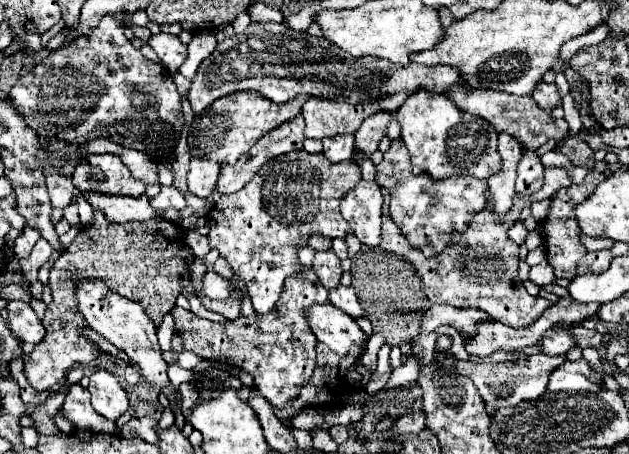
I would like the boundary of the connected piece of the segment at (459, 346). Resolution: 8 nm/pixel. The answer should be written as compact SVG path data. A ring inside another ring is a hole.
M440 326L435 331L449 331L452 340L451 348L446 352L448 356L455 356L457 359L467 361L470 355L466 352L464 348L464 342L460 334L455 331L456 329L451 326Z

